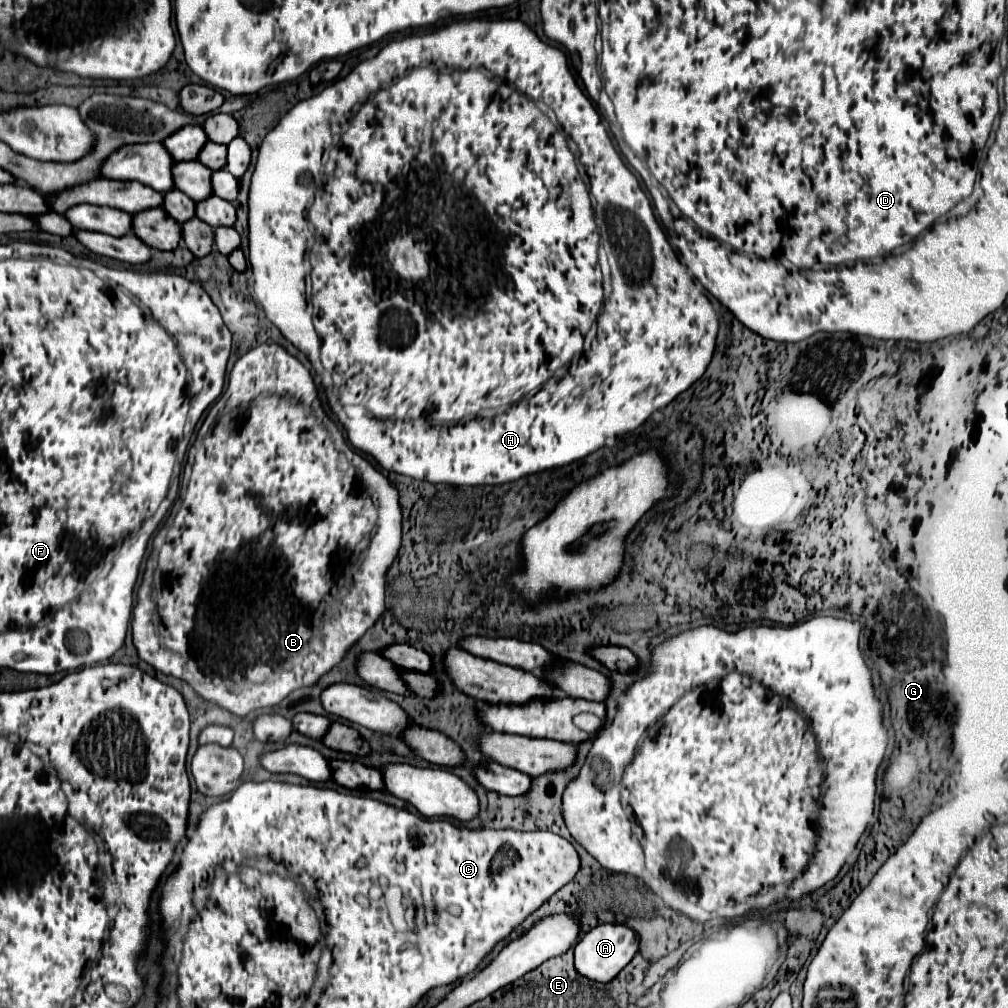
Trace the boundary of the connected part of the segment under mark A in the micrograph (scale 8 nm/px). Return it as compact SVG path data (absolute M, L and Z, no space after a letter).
M602 923L594 929L590 929L574 947L574 965L576 971L584 977L590 977L592 981L606 983L614 979L638 953L640 937L626 925L614 925L614 923Z

